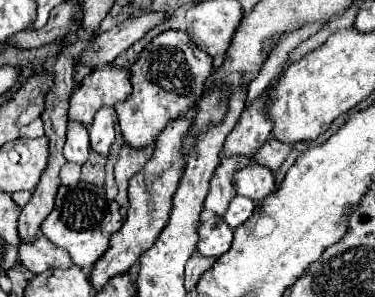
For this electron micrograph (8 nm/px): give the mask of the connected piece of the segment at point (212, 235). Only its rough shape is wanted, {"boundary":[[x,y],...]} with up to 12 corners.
{"boundary":[[219,217],[199,227],[197,251],[221,257],[233,231]]}

